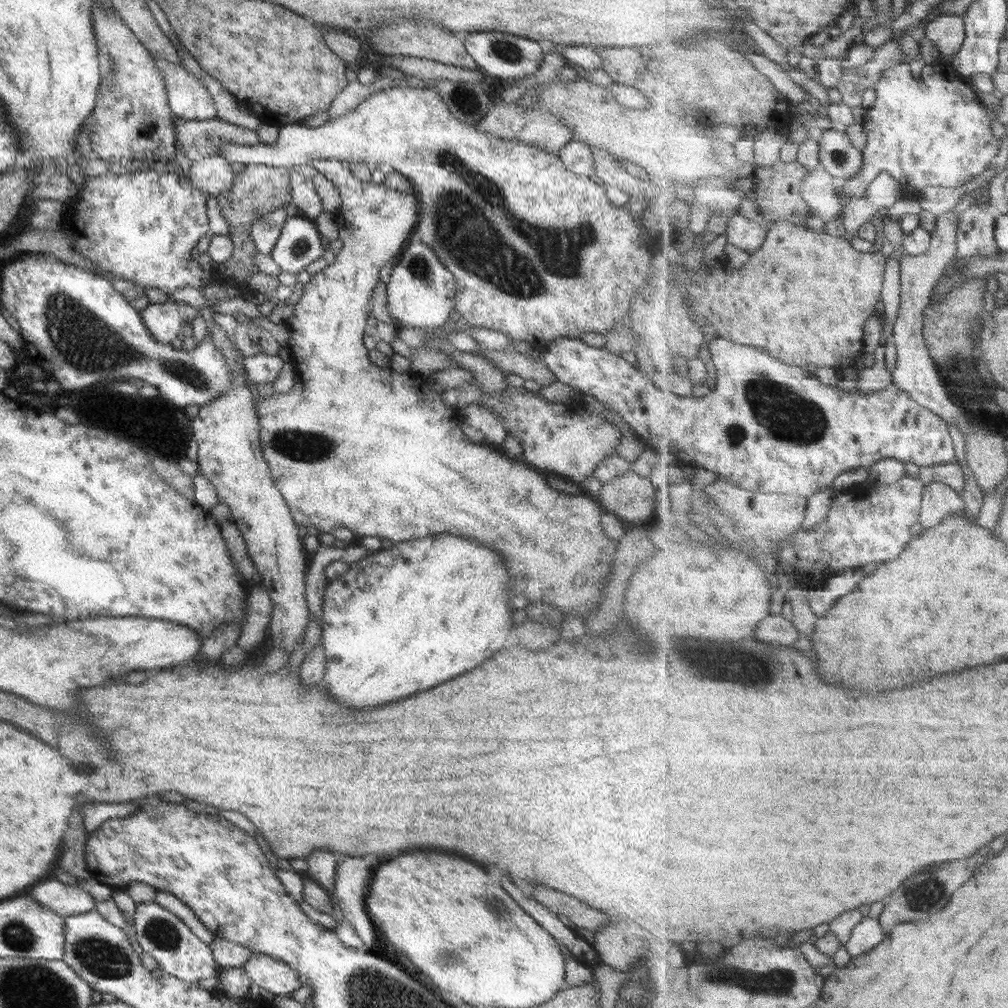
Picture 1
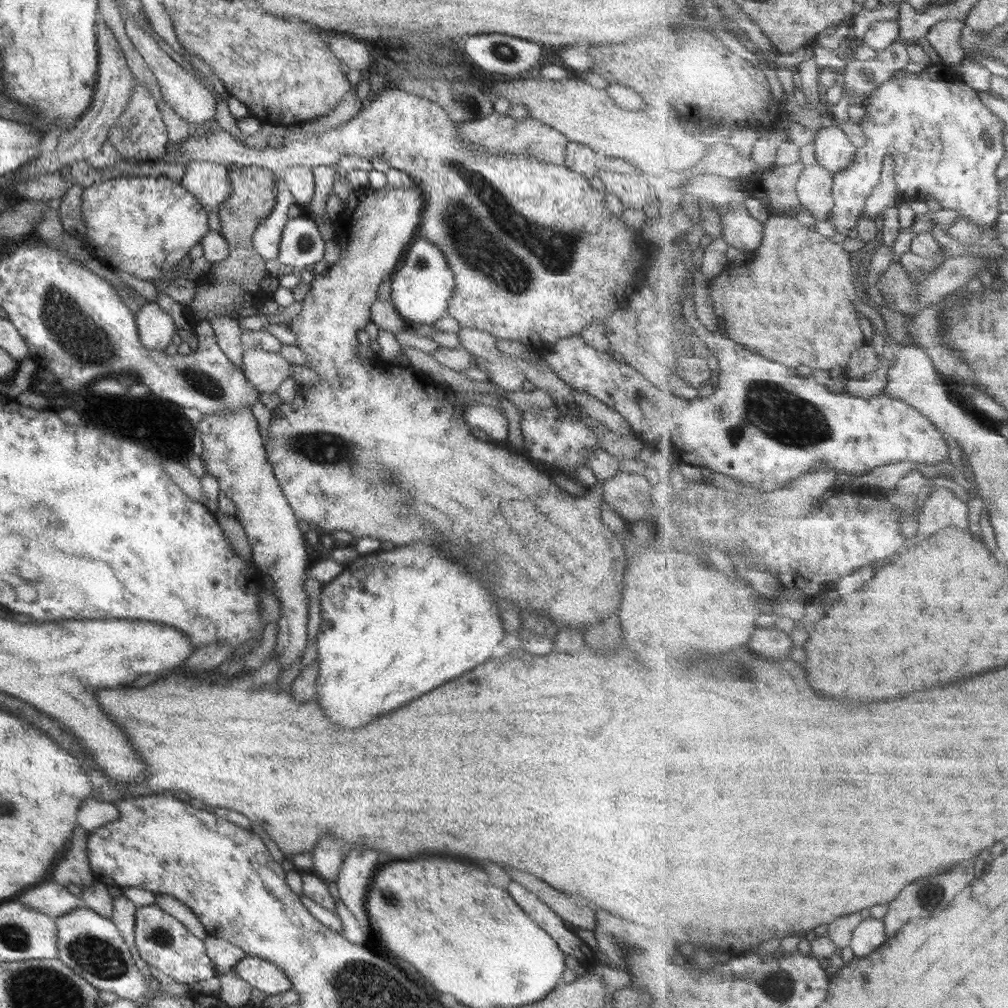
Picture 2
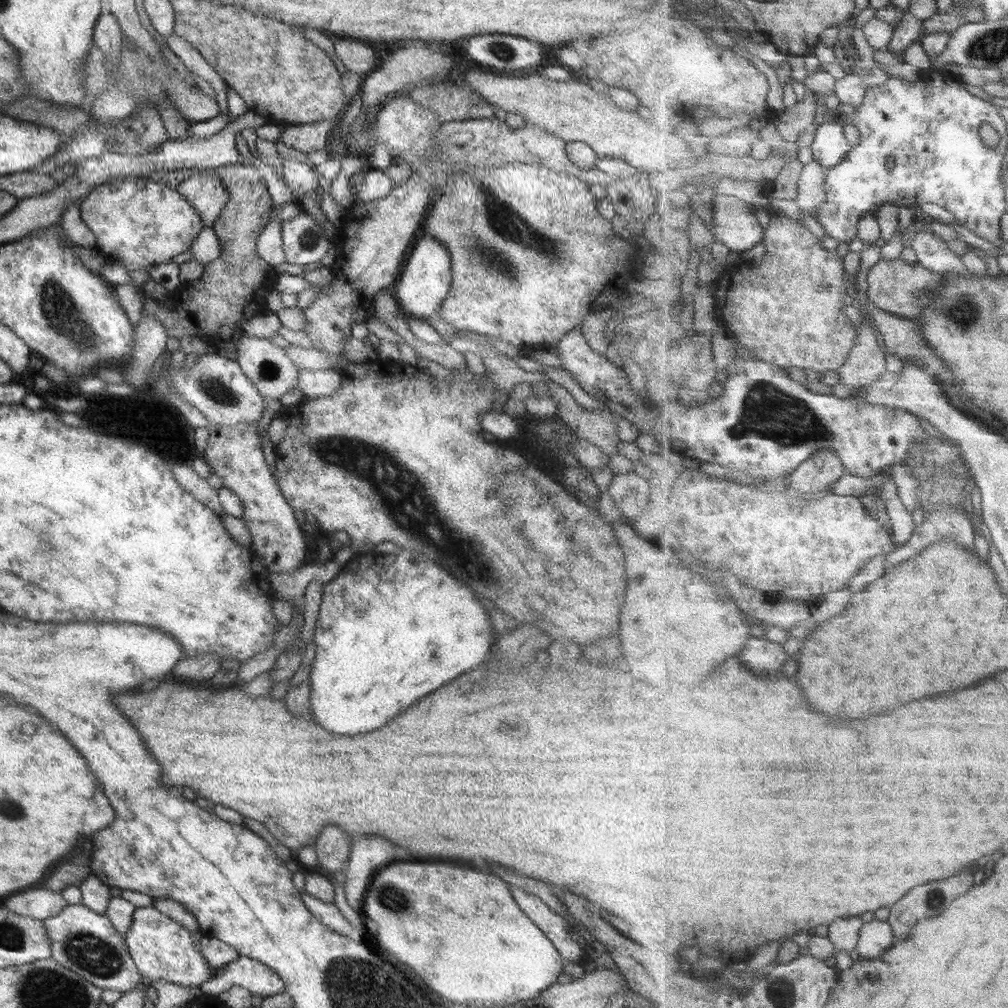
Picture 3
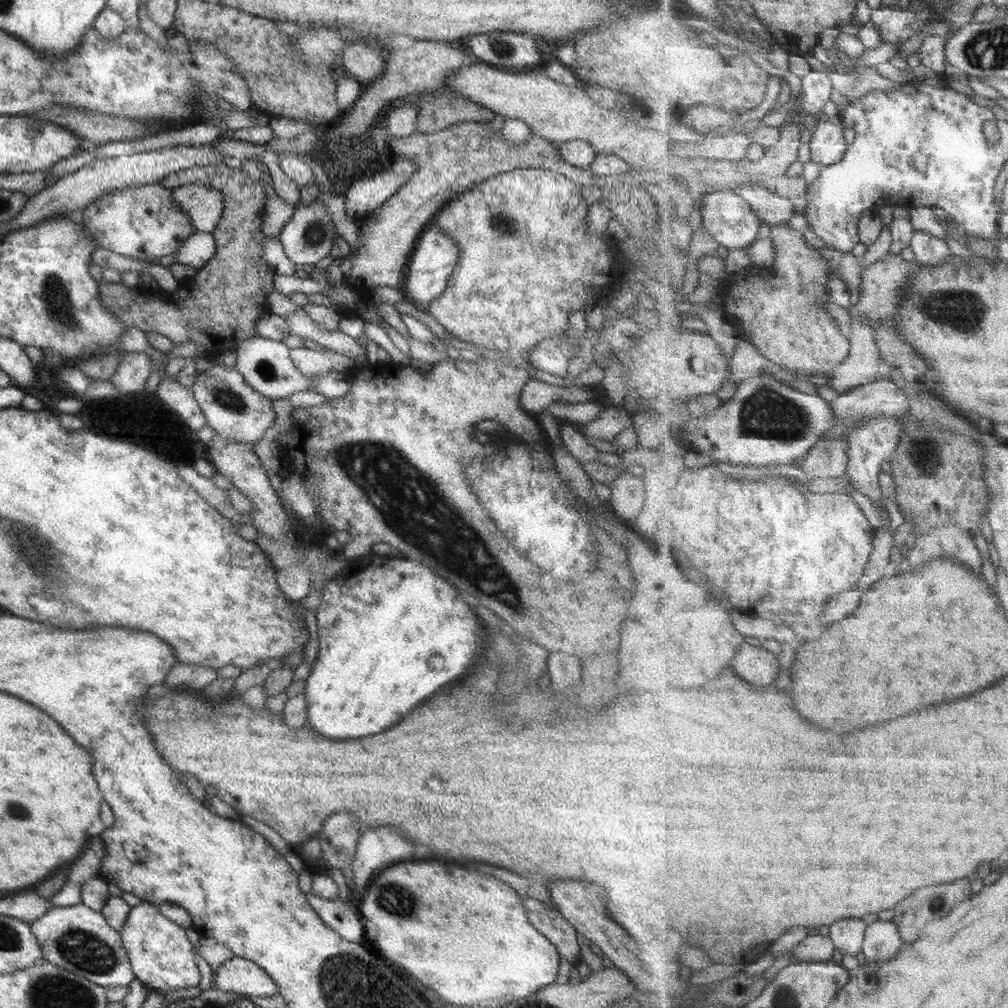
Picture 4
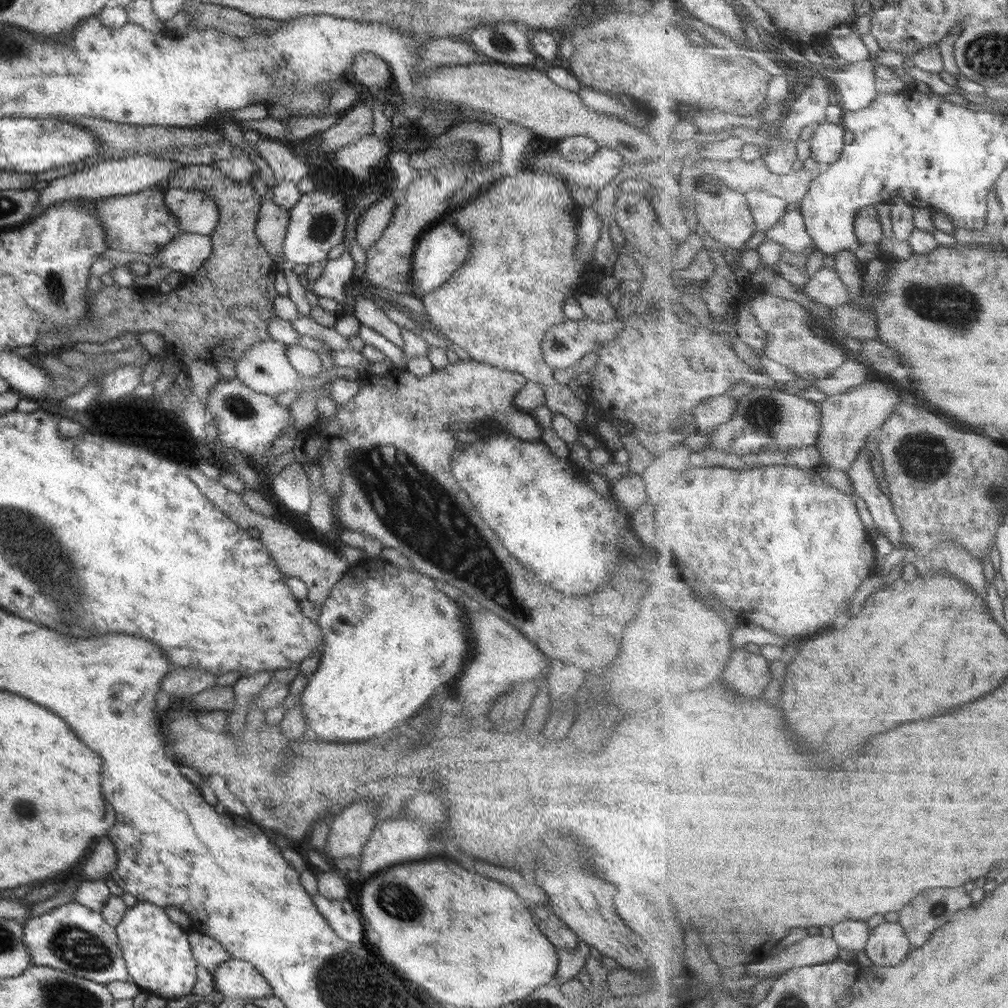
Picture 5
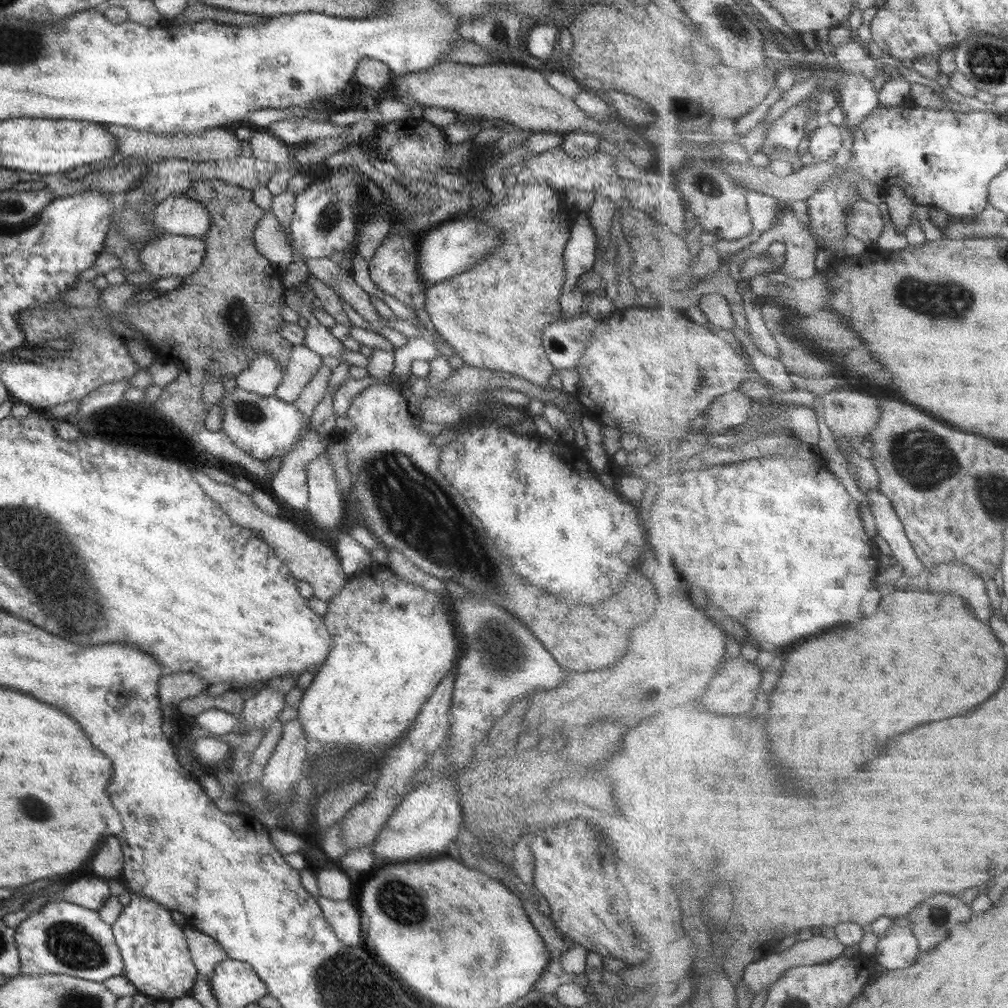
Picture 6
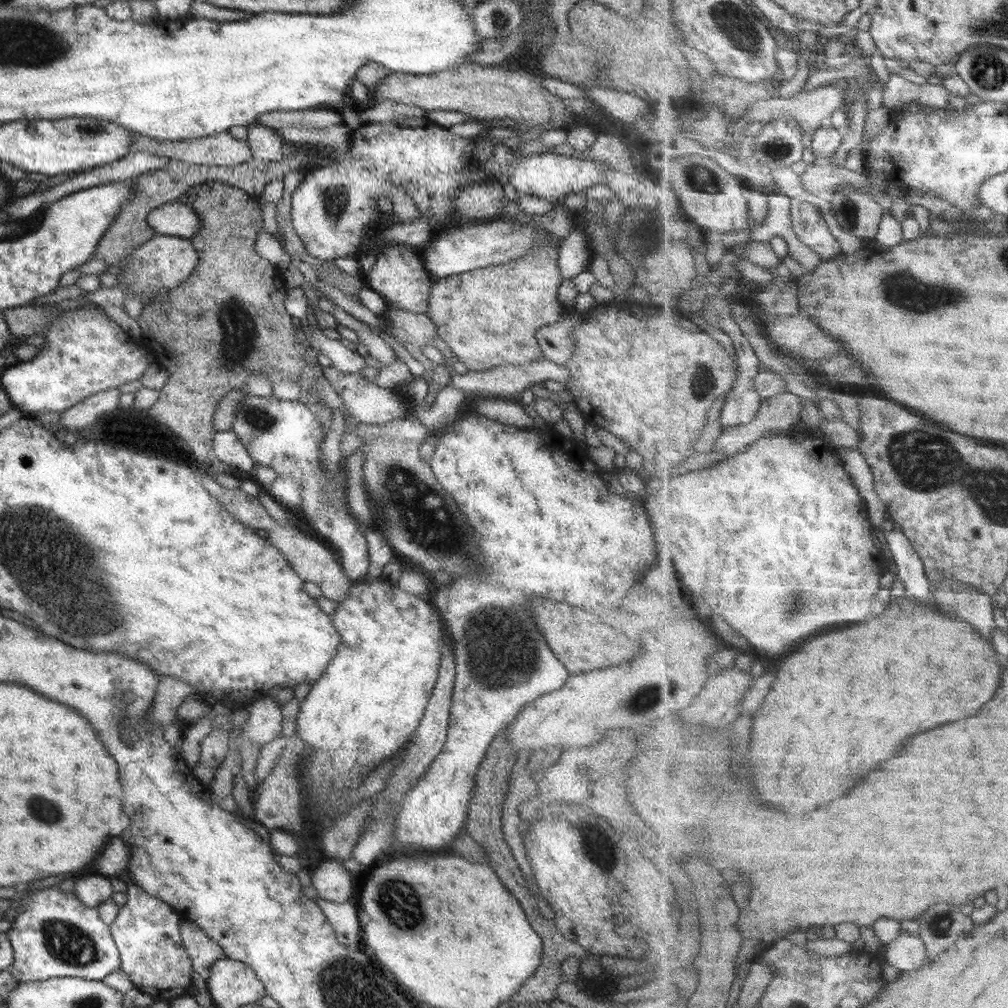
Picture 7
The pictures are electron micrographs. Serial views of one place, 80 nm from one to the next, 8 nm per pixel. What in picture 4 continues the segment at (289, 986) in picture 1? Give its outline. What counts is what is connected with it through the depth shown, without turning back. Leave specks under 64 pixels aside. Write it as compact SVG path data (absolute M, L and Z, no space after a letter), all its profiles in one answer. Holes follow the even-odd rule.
M231 957L219 965L213 973L212 988L221 992L233 992L244 996L273 996L277 992L269 975L254 962Z

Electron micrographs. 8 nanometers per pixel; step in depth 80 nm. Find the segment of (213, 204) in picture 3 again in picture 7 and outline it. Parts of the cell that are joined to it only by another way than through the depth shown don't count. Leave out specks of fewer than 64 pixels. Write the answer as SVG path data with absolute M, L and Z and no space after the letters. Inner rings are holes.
M169 202L150 210L145 224L155 235L165 235L189 239L199 228L199 221L190 206Z

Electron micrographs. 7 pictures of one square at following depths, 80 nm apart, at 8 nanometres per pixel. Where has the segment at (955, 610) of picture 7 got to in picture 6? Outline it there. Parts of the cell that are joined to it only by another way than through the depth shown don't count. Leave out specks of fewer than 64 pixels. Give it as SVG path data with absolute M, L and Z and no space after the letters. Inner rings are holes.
M943 562L936 564L931 569L931 592L933 594L954 594L967 598L971 602L971 608L975 610L975 616L983 622L991 622L991 602L987 596L985 581L972 568L960 562Z

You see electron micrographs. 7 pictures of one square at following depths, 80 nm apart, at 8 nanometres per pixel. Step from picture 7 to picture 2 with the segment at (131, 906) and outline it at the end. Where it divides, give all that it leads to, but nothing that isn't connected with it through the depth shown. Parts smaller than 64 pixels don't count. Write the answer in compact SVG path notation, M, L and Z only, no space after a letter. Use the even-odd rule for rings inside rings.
M154 904L136 909L133 936L137 954L145 966L154 968L157 973L163 973L175 982L195 987L201 981L213 980L217 976L212 962L205 954L203 941Z

